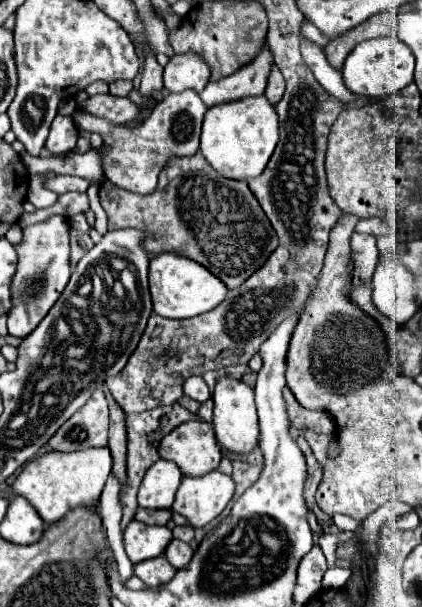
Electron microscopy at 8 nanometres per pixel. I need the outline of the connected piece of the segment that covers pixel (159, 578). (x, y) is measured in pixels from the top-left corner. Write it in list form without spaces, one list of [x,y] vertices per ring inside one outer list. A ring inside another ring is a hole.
[[[157,556],[135,564],[135,576],[139,576],[147,588],[155,588],[169,582],[175,576],[175,572],[177,570],[167,562],[165,556]]]

